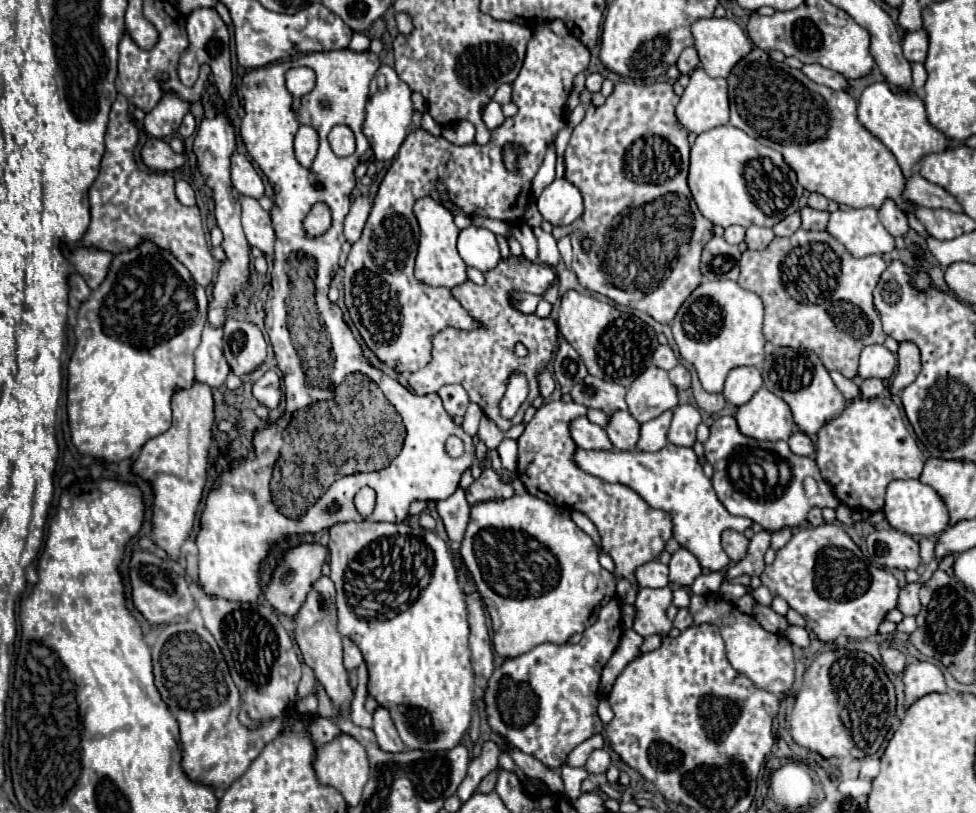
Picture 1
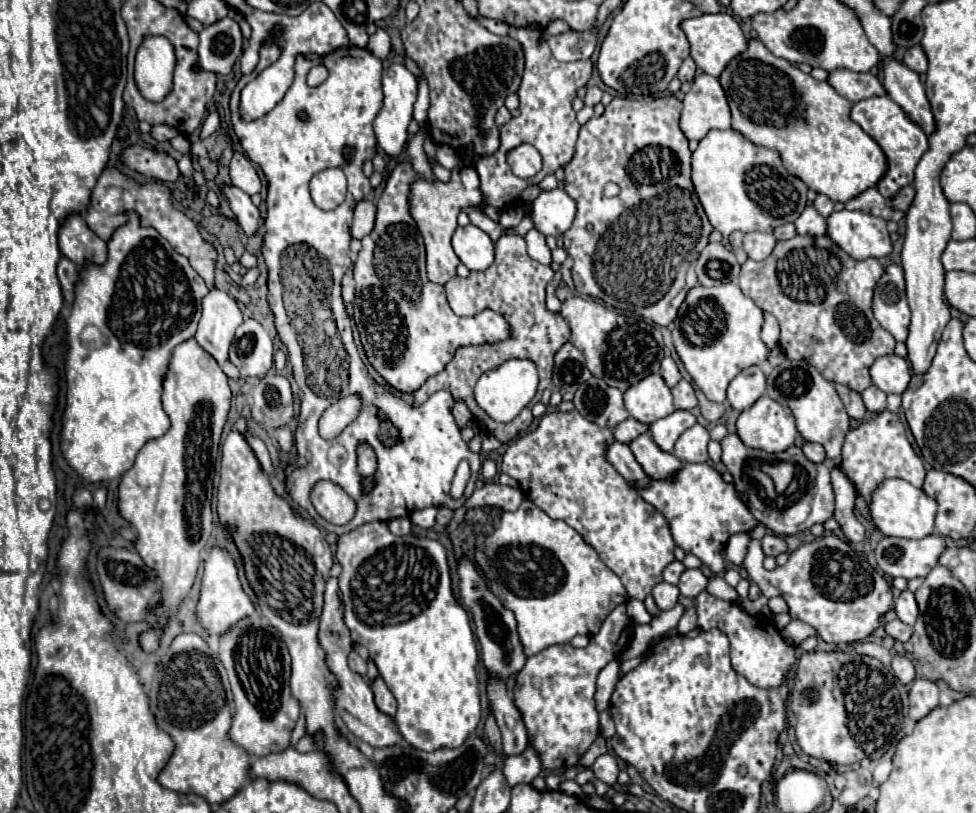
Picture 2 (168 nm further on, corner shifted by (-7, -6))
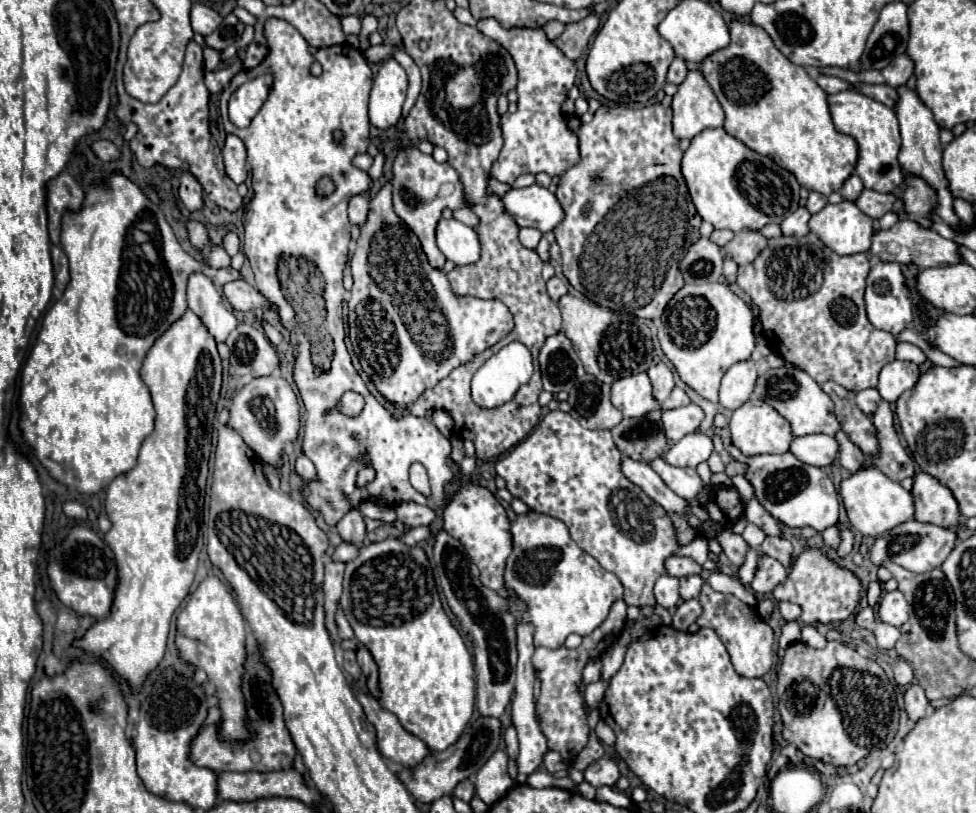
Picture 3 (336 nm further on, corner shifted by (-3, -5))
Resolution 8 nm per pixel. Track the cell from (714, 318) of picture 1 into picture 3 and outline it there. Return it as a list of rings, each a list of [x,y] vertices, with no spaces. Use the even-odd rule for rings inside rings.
[[[684,285],[658,321],[658,339],[680,379],[704,399],[718,403],[718,387],[724,373],[734,363],[748,361],[756,349],[752,325],[752,311],[726,285]]]

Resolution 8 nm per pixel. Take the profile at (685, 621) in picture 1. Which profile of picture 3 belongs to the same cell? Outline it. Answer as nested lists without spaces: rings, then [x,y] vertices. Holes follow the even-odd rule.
[[[698,599],[684,601],[682,605],[676,607],[676,613],[672,617],[672,627],[678,631],[688,631],[688,627],[698,619],[700,613],[702,613],[702,605],[698,603]]]

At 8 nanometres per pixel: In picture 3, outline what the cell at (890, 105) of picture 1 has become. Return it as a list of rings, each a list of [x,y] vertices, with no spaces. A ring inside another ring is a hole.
[[[842,91],[836,95],[828,95],[830,113],[836,129],[846,133],[858,141],[860,157],[856,163],[856,173],[864,181],[866,189],[872,191],[888,191],[892,193],[898,185],[904,183],[904,171],[898,163],[898,153],[902,147],[898,119],[894,111],[870,97],[864,97],[854,91]]]

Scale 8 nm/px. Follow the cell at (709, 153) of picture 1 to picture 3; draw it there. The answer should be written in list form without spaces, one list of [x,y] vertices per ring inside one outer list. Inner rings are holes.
[[[704,129],[700,135],[692,139],[682,159],[682,175],[686,179],[686,185],[698,215],[704,221],[712,223],[714,229],[730,229],[734,233],[742,229],[758,231],[768,223],[782,223],[788,215],[792,215],[798,209],[800,185],[796,177],[786,169],[778,167],[772,159],[748,149],[742,141],[734,139],[724,129]]]

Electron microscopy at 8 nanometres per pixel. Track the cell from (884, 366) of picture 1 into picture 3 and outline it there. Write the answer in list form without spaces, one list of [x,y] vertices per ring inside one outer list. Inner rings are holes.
[[[892,361],[882,367],[878,379],[878,393],[886,401],[896,401],[904,391],[912,389],[920,377],[918,365],[910,361]]]

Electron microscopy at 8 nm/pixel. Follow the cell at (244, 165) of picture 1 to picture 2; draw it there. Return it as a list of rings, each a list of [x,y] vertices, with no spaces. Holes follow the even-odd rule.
[[[234,152],[230,160],[230,178],[232,178],[232,184],[244,190],[246,194],[258,194],[262,188],[252,162],[242,152]]]

